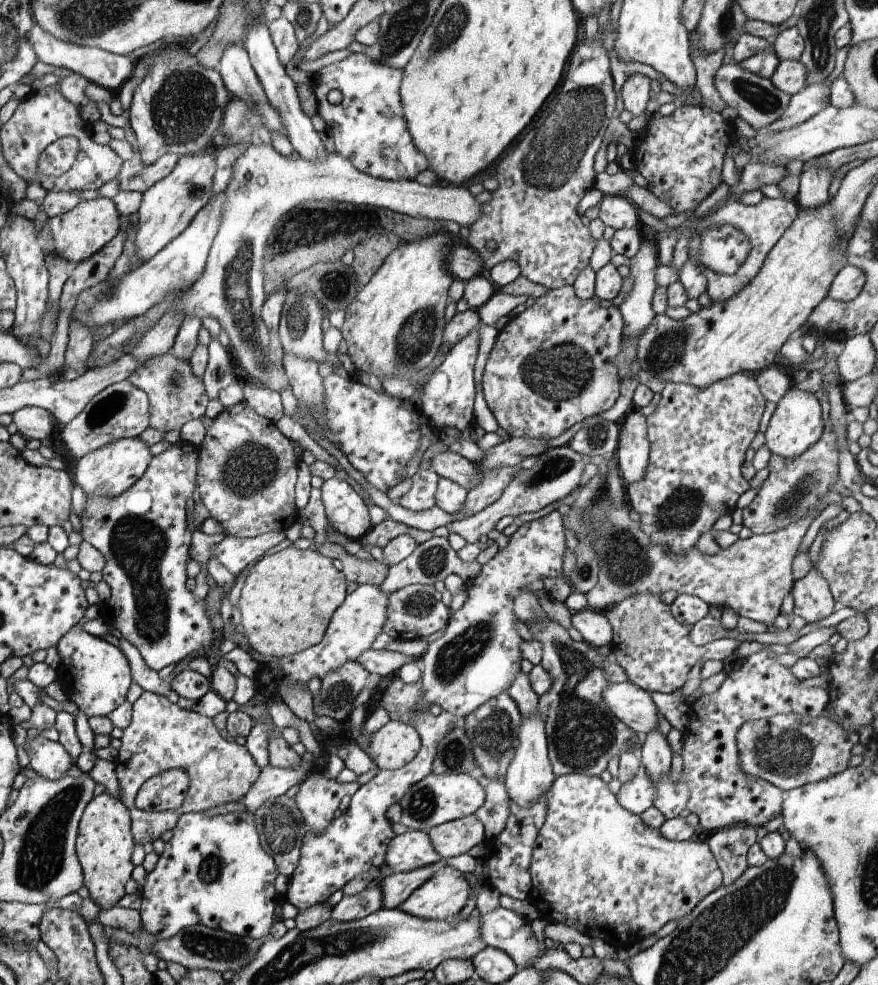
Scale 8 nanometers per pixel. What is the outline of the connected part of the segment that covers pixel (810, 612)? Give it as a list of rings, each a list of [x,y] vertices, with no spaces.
[[[820,529],[810,545],[809,556],[812,562],[810,571],[804,578],[793,581],[791,590],[792,598],[795,600],[792,616],[802,616],[807,622],[816,622],[816,620],[826,618],[836,610],[829,582],[817,569],[819,552],[825,538],[824,534],[823,529]]]

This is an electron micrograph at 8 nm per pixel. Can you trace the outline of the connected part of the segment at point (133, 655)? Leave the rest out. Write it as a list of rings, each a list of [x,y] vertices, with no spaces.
[[[124,637],[119,641],[122,652],[126,654],[126,658],[130,662],[132,678],[136,680],[143,690],[163,694],[170,702],[177,703],[180,696],[170,688],[172,678],[168,672],[157,673],[144,662],[142,655],[133,644],[130,644]]]

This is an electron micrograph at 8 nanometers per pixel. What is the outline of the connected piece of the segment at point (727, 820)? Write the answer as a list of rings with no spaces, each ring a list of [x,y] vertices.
[[[770,649],[763,650],[744,658],[744,662],[733,671],[726,674],[725,680],[718,691],[698,697],[689,709],[690,722],[683,732],[682,748],[683,776],[687,780],[690,796],[687,809],[699,818],[700,830],[715,832],[734,825],[750,825],[760,827],[769,820],[778,818],[781,814],[781,804],[784,792],[767,780],[748,776],[740,766],[739,750],[737,749],[737,731],[743,722],[770,718],[780,713],[792,713],[796,718],[814,718],[822,715],[827,708],[829,694],[827,690],[814,686],[800,688],[799,680],[776,661],[778,654]]]

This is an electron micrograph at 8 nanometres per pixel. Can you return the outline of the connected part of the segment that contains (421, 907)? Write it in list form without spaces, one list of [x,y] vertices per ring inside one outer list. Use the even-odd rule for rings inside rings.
[[[444,865],[419,886],[398,909],[423,919],[453,917],[466,905],[469,882],[457,868]]]

